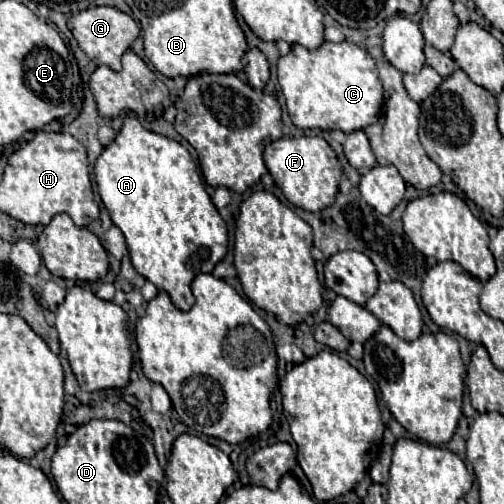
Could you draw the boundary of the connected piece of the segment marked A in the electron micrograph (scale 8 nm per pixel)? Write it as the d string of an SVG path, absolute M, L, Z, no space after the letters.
M127 116L117 138L103 148L93 172L101 200L109 210L113 224L127 240L133 268L159 290L165 290L179 310L187 312L195 302L195 298L189 296L193 278L197 274L211 274L227 252L227 226L205 192L187 148L167 136L145 130L137 118Z

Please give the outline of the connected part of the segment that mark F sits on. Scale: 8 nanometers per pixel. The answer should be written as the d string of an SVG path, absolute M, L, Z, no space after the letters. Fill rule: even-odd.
M301 136L301 138L279 138L265 146L263 150L265 166L269 168L275 184L283 190L285 198L307 212L319 212L333 204L333 198L339 188L341 166L333 148L319 136Z

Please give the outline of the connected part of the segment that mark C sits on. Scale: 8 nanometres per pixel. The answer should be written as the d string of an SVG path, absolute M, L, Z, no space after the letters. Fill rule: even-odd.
M323 42L317 50L309 52L301 44L293 44L291 52L287 56L281 56L277 62L277 74L279 74L279 84L287 100L287 110L297 128L321 128L321 130L333 130L339 128L345 134L353 130L361 130L373 122L379 120L381 110L383 110L383 88L381 80L377 76L377 66L375 60L369 56L367 50L341 42Z

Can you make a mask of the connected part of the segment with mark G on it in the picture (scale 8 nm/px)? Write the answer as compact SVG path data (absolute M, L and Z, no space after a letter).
M95 6L95 8L89 8L89 10L77 12L69 18L67 26L73 32L75 40L79 42L79 48L91 60L97 60L99 64L105 64L115 72L121 70L121 56L131 48L131 44L135 42L135 38L141 32L139 24L131 16L127 16L125 12L121 12L117 8L109 8L109 6Z

